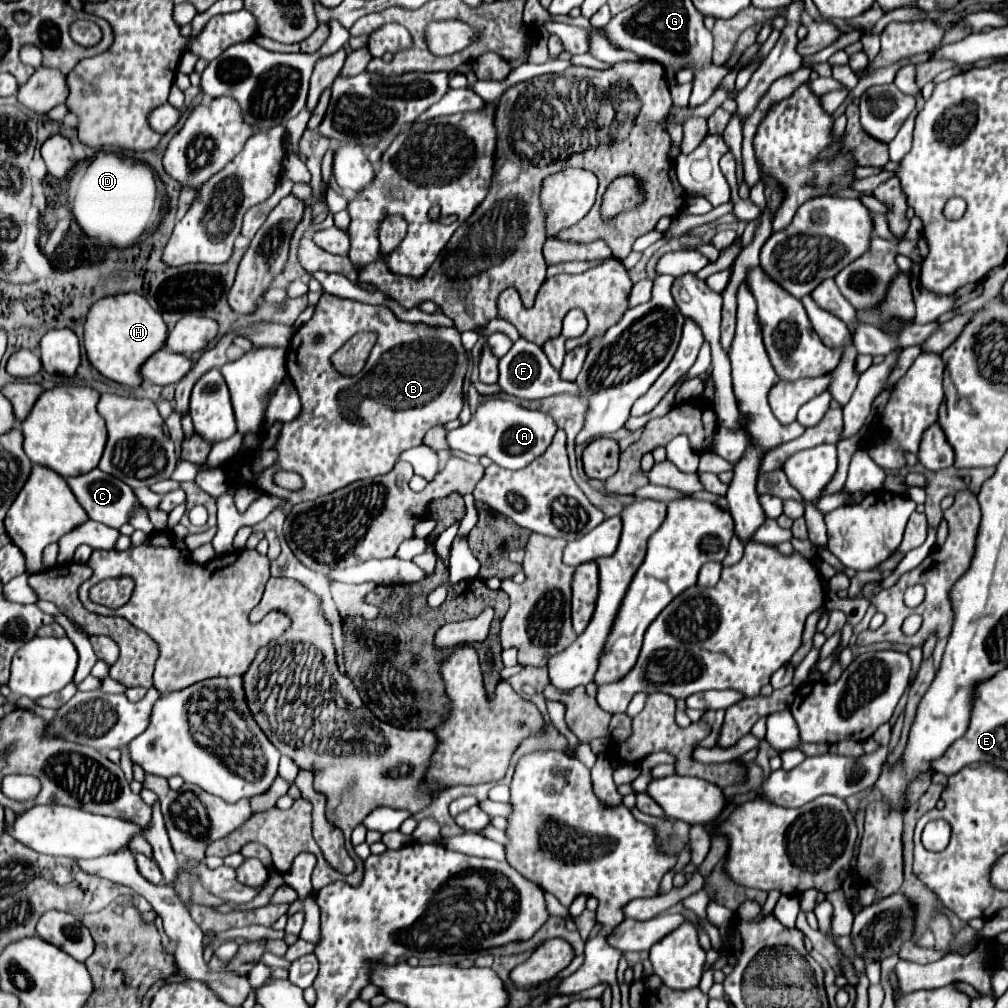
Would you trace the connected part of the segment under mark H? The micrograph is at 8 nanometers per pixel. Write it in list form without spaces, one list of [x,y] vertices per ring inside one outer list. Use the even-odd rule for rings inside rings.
[[[128,292],[128,294],[102,298],[90,306],[90,312],[84,322],[84,348],[86,348],[86,356],[88,356],[90,364],[104,378],[114,380],[124,386],[138,386],[142,382],[142,378],[138,376],[138,368],[146,362],[148,356],[152,356],[156,350],[162,348],[166,332],[168,332],[168,328],[166,328],[162,316],[158,316],[158,312],[154,312],[154,308],[150,308],[150,304],[140,294]]]

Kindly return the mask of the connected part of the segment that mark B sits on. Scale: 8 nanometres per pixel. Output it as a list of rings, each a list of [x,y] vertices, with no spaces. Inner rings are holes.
[[[322,294],[312,320],[300,326],[294,334],[294,340],[286,352],[286,368],[292,384],[300,394],[302,412],[292,422],[282,424],[274,446],[278,460],[270,468],[264,468],[260,474],[252,474],[256,456],[246,452],[232,458],[224,466],[224,470],[230,486],[252,486],[262,494],[284,498],[290,504],[300,504],[306,500],[316,500],[318,496],[326,496],[356,480],[388,474],[404,450],[422,444],[424,434],[432,426],[456,420],[462,410],[462,382],[468,370],[468,356],[460,344],[460,334],[454,332],[454,328],[434,330],[426,324],[402,322],[388,306],[372,306]],[[358,332],[378,332],[376,348],[370,352],[370,358],[358,376],[338,376],[338,372],[334,372],[334,366],[330,364],[330,356]],[[316,336],[322,336],[322,342],[316,342]],[[280,470],[298,472],[304,478],[304,490],[290,492],[278,488],[272,482],[272,476]]]

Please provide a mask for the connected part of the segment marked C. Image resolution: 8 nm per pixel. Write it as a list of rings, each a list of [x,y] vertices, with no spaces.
[[[94,468],[86,474],[80,474],[80,476],[72,476],[72,478],[66,478],[68,486],[72,488],[74,496],[78,498],[78,504],[84,508],[84,512],[88,514],[90,520],[96,520],[96,522],[102,522],[110,528],[120,528],[122,524],[128,522],[130,518],[130,512],[132,508],[138,504],[138,498],[134,496],[132,488],[122,484],[122,480]]]

